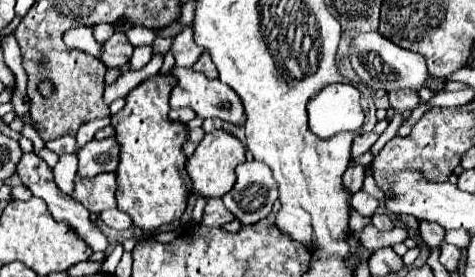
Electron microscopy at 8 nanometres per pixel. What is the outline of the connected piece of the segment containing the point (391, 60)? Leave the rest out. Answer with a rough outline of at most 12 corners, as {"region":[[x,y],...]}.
{"region":[[379,33],[351,43],[351,65],[373,89],[419,91],[419,53]]}

